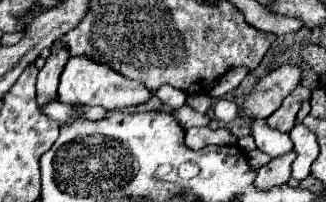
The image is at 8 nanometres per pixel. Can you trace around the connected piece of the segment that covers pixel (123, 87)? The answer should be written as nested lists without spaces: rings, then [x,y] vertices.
[[[69,58],[59,82],[59,102],[79,106],[103,106],[109,112],[145,104],[151,96],[153,94],[145,86],[141,86],[141,82],[121,78],[121,74],[117,74],[115,70],[109,70],[107,66],[97,66],[97,62],[89,62],[89,58]]]

